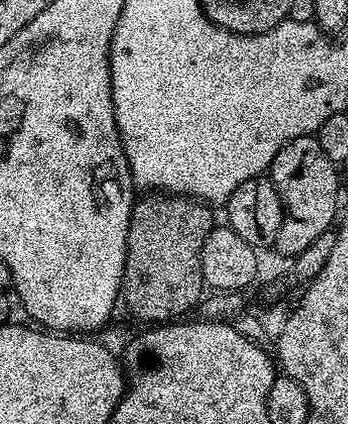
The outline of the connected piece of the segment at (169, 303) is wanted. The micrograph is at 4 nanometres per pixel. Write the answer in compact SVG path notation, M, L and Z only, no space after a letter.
M181 194L144 195L131 207L121 298L143 324L166 324L190 315L187 313L204 297L201 248L213 229L213 210L208 203Z

